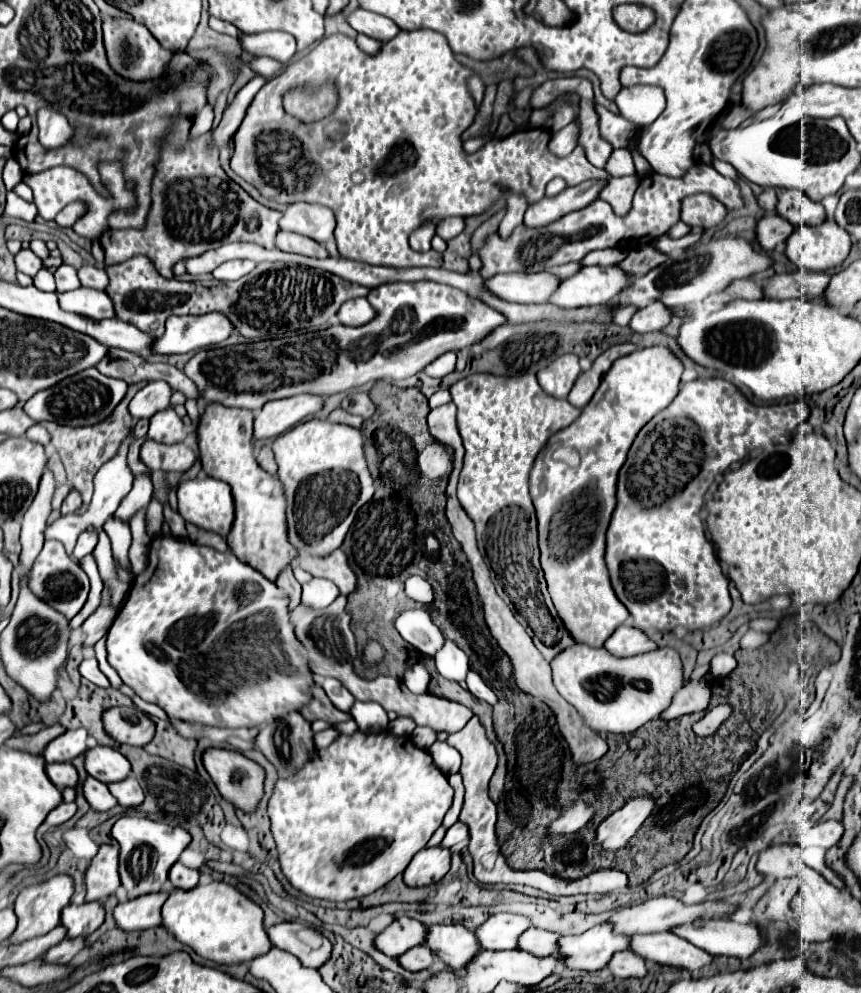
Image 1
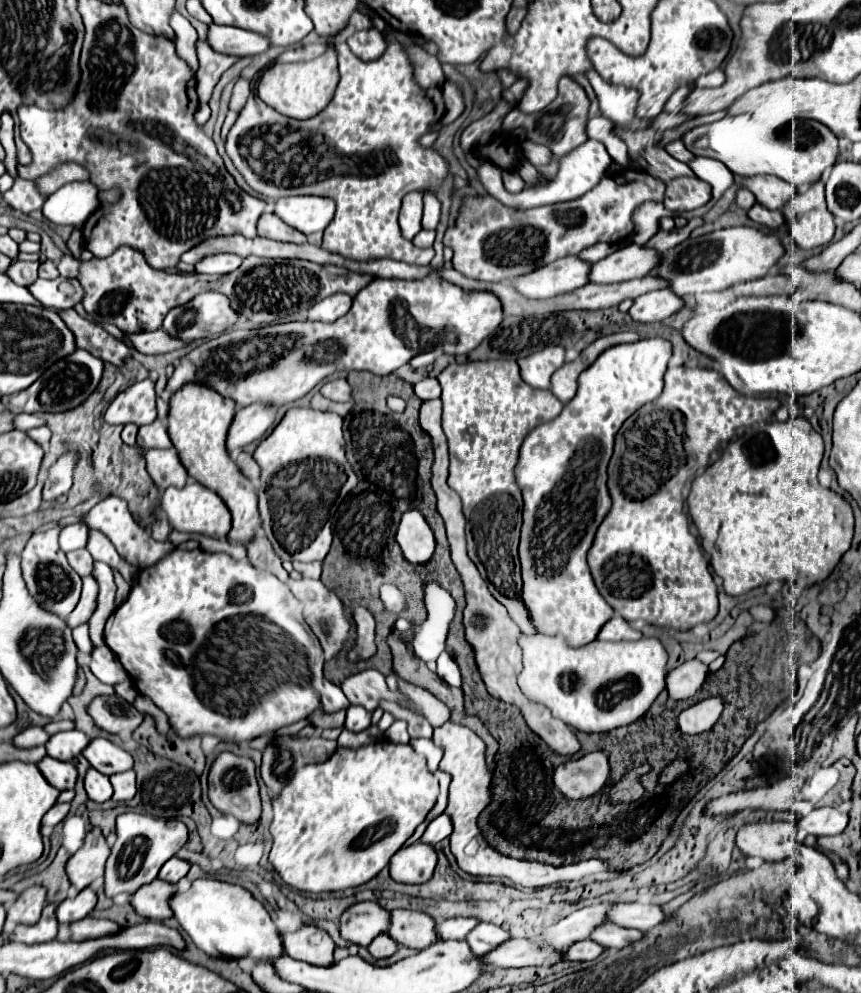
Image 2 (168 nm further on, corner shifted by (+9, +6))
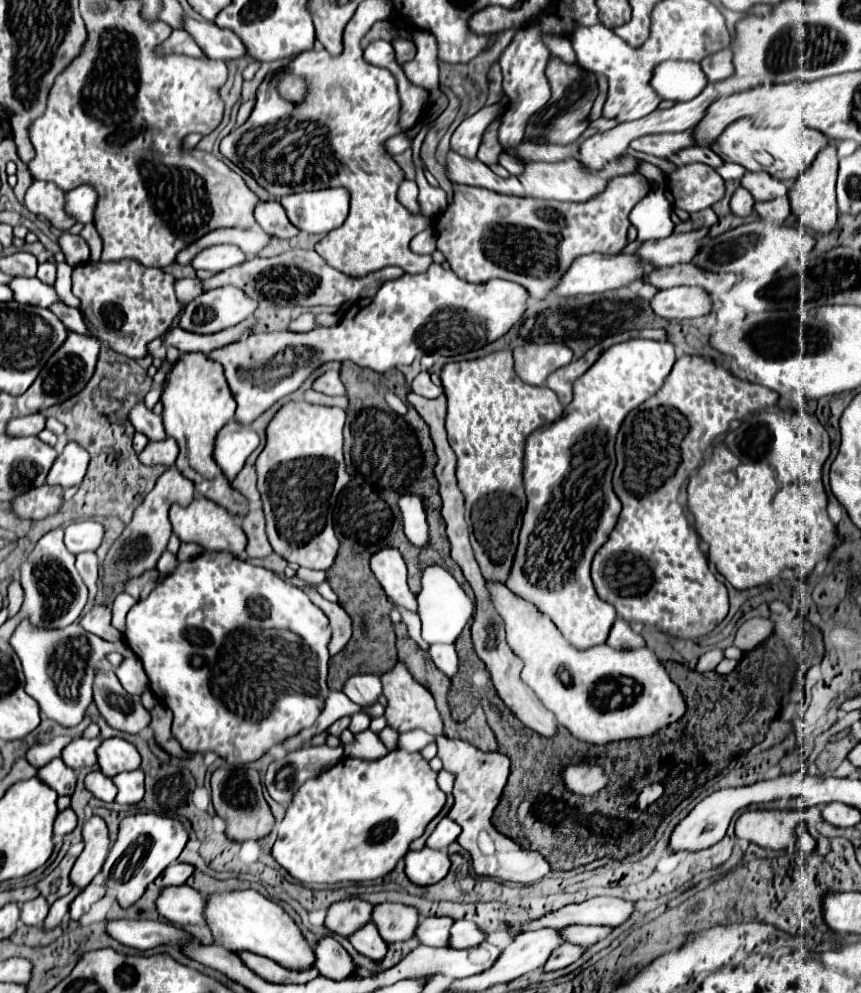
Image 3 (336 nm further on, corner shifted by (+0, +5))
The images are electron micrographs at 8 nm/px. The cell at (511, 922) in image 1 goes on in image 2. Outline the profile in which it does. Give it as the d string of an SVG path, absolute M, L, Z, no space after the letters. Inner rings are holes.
M448 918L436 924L438 940L464 940L466 934L478 924L476 918Z

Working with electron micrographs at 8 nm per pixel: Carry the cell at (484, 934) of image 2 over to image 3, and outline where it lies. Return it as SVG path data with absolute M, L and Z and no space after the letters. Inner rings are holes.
M455 921L451 929L451 947L455 949L469 949L477 947L487 939L487 933L479 929L473 921Z

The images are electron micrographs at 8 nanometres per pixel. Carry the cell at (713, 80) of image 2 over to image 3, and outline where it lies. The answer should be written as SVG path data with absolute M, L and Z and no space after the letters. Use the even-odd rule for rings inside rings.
M731 49L719 51L715 55L709 55L701 61L701 69L707 77L707 81L723 81L733 75L733 63L731 63Z

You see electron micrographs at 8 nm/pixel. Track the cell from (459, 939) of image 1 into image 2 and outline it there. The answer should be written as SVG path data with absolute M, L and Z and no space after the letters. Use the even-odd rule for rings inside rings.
M406 908L390 912L388 936L400 946L416 950L422 950L438 940L434 934L434 920L424 912Z

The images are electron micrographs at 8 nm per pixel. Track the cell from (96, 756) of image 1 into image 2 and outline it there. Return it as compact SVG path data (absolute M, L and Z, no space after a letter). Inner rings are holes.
M94 738L82 754L92 764L92 768L106 776L130 770L134 764L132 756L126 750L122 750L106 738Z

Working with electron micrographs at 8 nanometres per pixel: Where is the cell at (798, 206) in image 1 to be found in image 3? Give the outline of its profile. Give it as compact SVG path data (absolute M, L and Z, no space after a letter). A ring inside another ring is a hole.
M745 173L741 185L753 195L755 201L771 201L789 193L789 185L767 173Z

